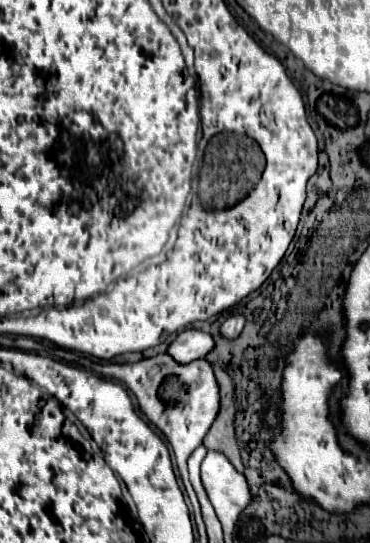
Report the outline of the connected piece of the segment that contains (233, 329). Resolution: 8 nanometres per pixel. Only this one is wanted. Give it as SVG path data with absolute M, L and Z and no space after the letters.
M231 315L223 321L221 325L221 335L225 339L237 339L243 331L243 325L245 325L245 317L243 315Z

